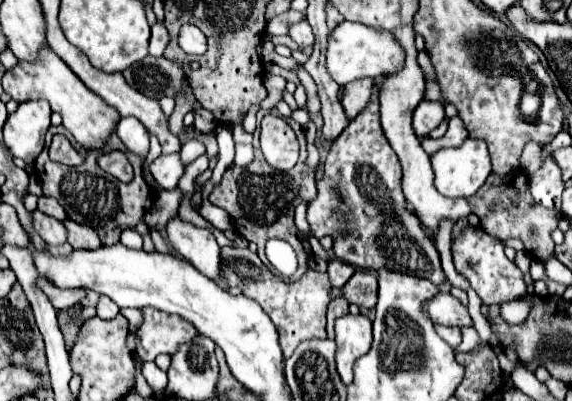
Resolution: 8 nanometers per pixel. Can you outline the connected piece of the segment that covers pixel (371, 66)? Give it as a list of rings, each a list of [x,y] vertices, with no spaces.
[[[343,21],[331,35],[327,45],[327,71],[329,75],[339,83],[347,85],[357,79],[375,79],[375,77],[387,77],[393,73],[399,73],[405,63],[405,51],[403,47],[391,37],[389,31],[383,31],[379,27],[367,27],[363,23],[355,21]]]

